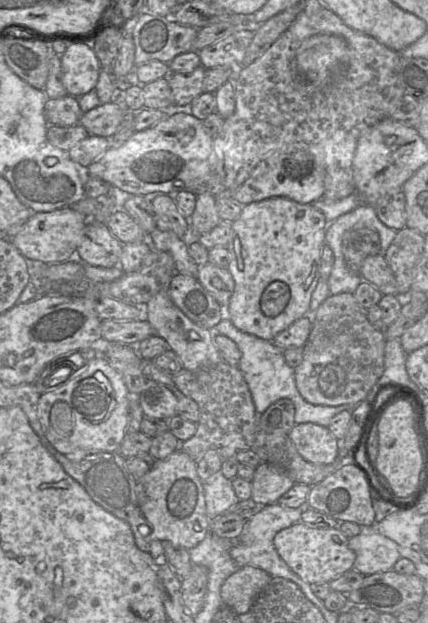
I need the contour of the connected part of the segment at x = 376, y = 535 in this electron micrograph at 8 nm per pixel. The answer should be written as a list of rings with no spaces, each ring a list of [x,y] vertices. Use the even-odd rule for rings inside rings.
[[[361,526],[357,536],[348,539],[349,548],[356,554],[354,570],[364,576],[392,570],[400,559],[398,545],[372,526]]]

